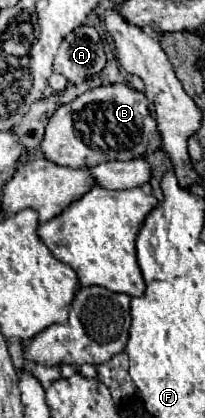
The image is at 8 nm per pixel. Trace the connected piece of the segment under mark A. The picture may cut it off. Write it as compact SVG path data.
M82 25L68 33L54 57L54 71L70 83L80 85L88 77L98 75L106 65L104 45L94 27Z

